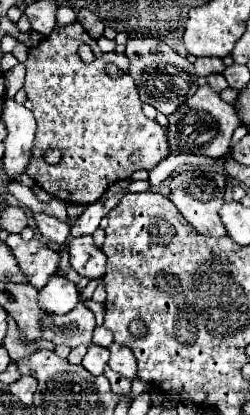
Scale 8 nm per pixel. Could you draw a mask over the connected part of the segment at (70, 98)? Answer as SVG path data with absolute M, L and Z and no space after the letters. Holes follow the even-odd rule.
M56 25L54 31L44 37L36 47L28 51L26 59L26 81L24 89L28 93L28 99L32 101L34 119L36 119L36 141L34 141L34 157L28 165L28 175L46 189L56 199L62 199L66 203L76 205L90 205L102 197L102 193L108 189L108 185L128 179L134 171L146 169L150 171L160 161L164 161L170 155L170 145L166 139L166 129L160 127L156 121L148 119L142 113L142 101L138 97L134 79L128 73L128 59L122 53L102 53L96 45L96 41L78 25ZM80 43L90 45L96 61L84 63L78 57ZM106 65L116 65L122 73L122 77L114 79L108 75ZM48 149L60 149L62 159L58 165L48 165L44 161L44 153Z

